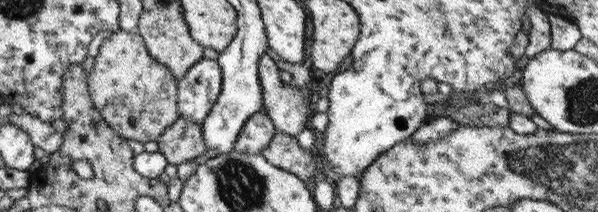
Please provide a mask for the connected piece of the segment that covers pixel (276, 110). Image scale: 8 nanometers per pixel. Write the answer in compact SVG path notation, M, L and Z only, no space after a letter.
M261 53L257 68L259 86L261 87L261 94L263 97L261 112L269 117L275 131L295 137L305 128L307 116L313 113L309 109L309 102L311 106L311 101L313 101L313 99L308 96L308 93L304 89L295 88L292 85L282 83L277 74L279 70L275 66L275 63L273 63L271 57L266 53Z

